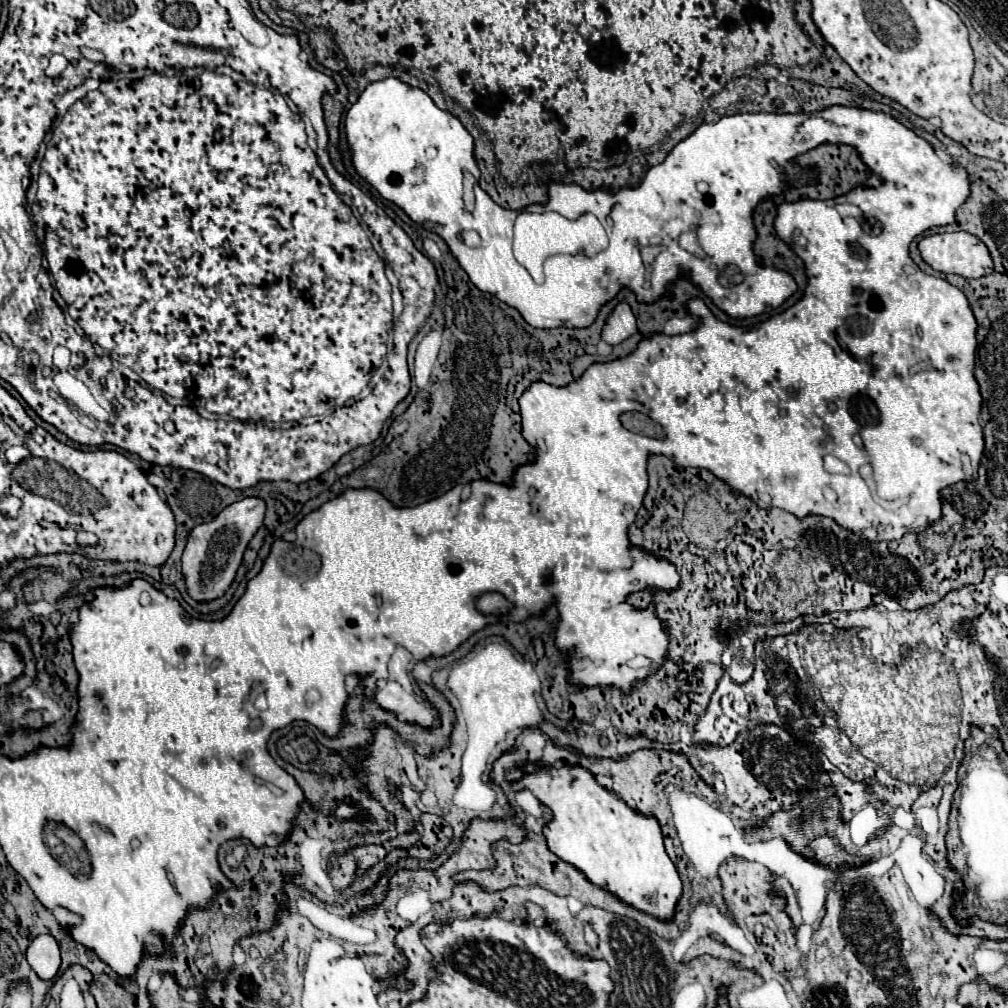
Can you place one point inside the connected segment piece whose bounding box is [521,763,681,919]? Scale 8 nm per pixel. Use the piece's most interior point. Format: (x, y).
(618, 848)

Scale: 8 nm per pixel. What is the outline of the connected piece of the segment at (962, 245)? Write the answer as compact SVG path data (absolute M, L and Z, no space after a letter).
M965 231L927 235L917 247L923 261L939 273L977 279L993 271L993 261L985 243Z

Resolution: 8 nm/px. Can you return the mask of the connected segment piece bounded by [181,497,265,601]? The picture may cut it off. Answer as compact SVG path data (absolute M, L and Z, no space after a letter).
M245 497L243 501L235 501L231 503L231 507L219 511L213 521L201 523L189 533L181 563L189 595L195 601L211 601L227 591L227 587L235 579L237 567L243 559L243 551L249 539L263 525L263 515L265 515L265 501L261 497Z

